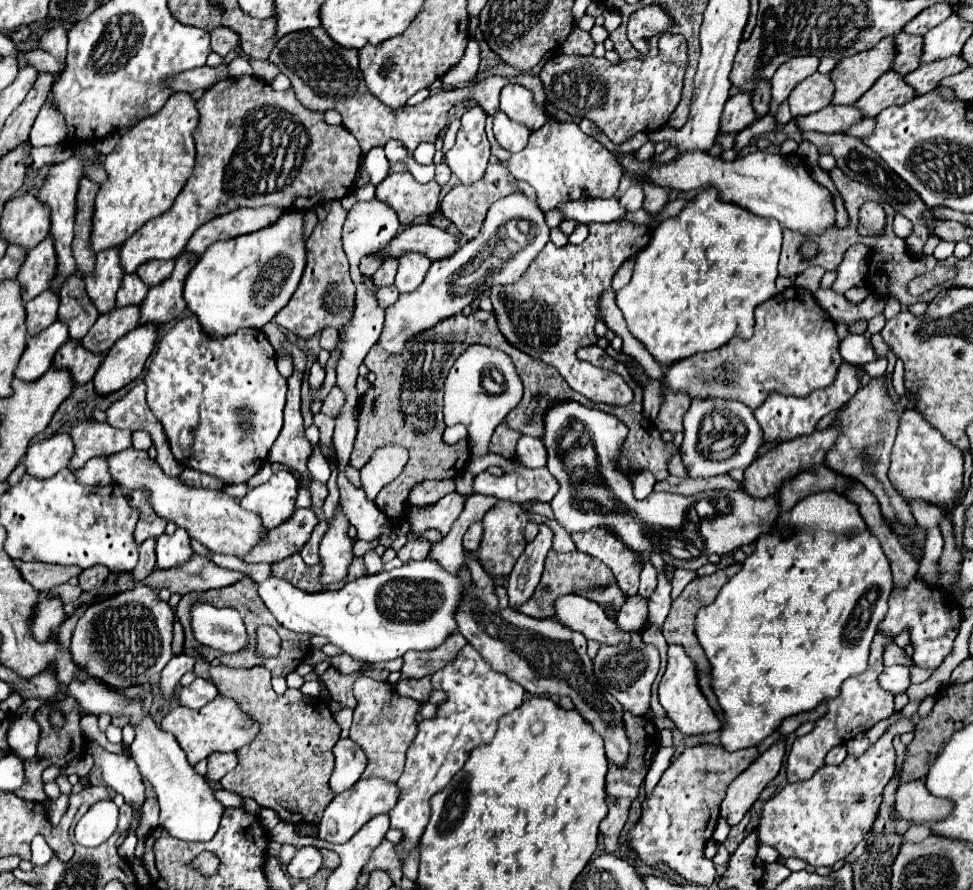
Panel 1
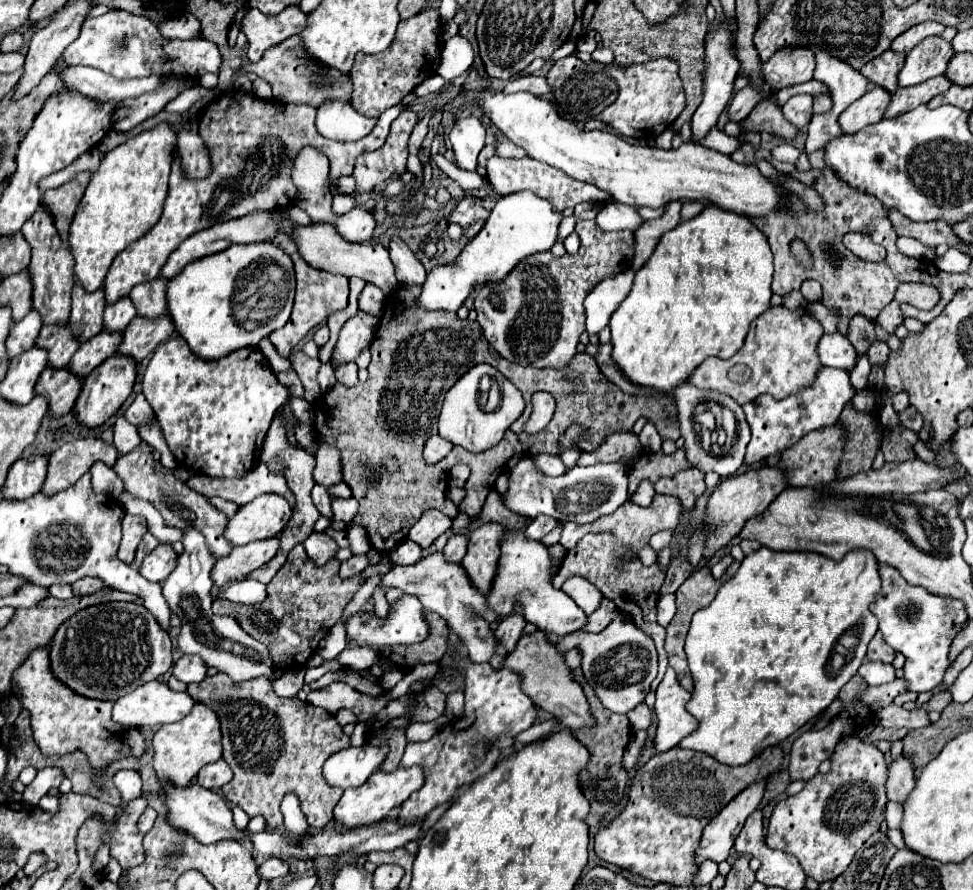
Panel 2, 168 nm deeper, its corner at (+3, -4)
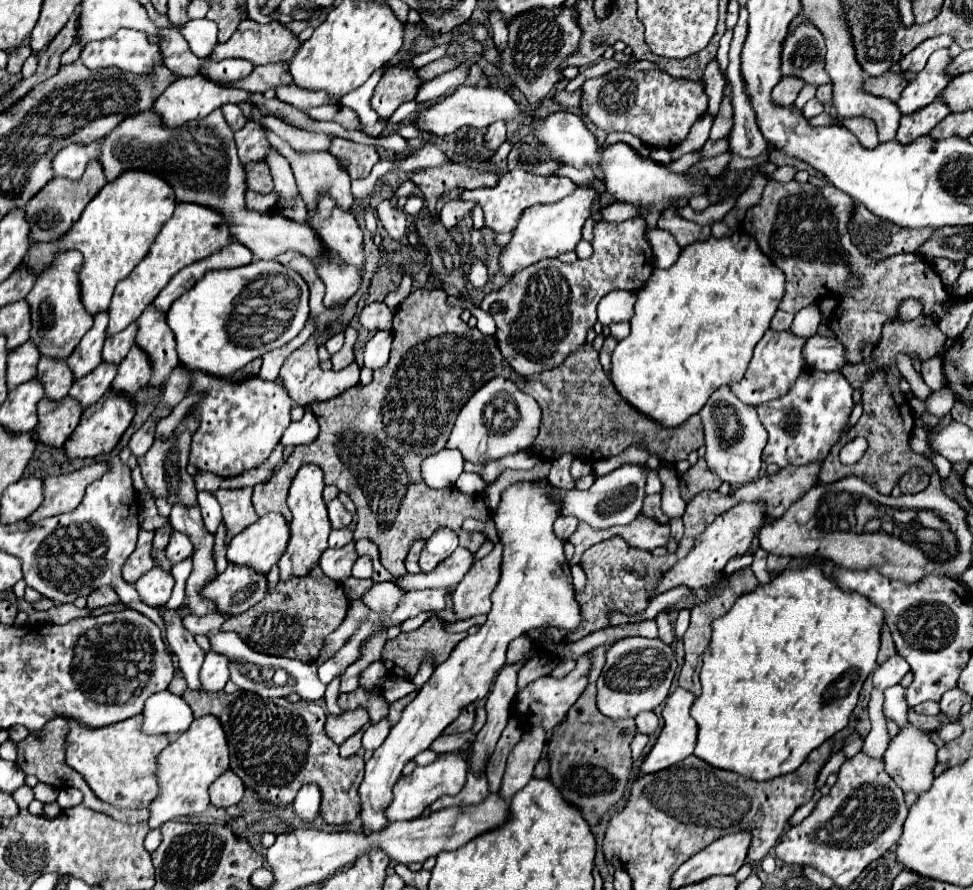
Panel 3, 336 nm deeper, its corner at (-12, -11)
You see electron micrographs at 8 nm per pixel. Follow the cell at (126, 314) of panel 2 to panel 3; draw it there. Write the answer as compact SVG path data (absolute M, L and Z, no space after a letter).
M132 322L124 332L112 334L112 338L108 338L106 344L104 344L102 360L104 360L104 362L116 362L116 364L118 364L118 362L128 354L128 350L134 346L136 330L138 330L138 324Z

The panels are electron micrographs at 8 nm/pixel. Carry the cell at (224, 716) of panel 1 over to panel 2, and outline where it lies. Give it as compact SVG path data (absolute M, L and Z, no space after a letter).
M197 703L185 719L163 725L153 735L153 769L157 773L157 781L159 781L161 789L165 785L185 787L199 773L199 769L203 765L213 763L217 759L221 759L219 719L209 707L205 707L201 703Z

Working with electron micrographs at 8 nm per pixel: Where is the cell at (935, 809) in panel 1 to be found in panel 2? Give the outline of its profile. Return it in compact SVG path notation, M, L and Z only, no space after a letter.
M901 755L899 759L893 759L887 767L887 797L891 801L899 801L903 803L907 799L907 795L913 791L915 787L915 771L913 771L913 763L911 757Z

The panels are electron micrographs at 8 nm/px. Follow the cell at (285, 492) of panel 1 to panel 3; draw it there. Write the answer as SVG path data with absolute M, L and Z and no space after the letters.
M270 512L232 538L228 560L232 564L248 564L266 574L274 564L278 564L288 542L290 522L282 514Z

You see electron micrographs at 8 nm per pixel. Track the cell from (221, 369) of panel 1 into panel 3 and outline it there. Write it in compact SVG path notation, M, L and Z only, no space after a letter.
M186 366L182 368L192 380L186 396L202 396L202 400L188 412L188 416L198 418L200 422L198 430L192 434L190 464L202 472L212 472L218 476L238 476L260 466L290 424L292 398L288 396L286 388L278 386L276 382L262 380L260 376L228 380L204 374L200 370L190 370Z

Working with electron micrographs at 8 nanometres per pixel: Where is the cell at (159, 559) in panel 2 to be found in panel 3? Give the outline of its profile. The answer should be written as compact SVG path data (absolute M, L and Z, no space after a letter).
M154 566L150 572L140 576L136 582L136 590L144 604L148 606L162 606L168 602L174 588L174 576L160 566Z

